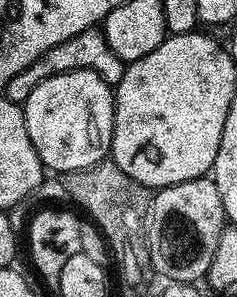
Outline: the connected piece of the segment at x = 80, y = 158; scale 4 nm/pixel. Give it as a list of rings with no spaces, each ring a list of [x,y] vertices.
[[[75,69],[50,79],[42,79],[22,103],[26,135],[38,151],[45,170],[56,175],[88,168],[105,160],[112,151],[112,132],[116,114],[113,86],[107,85],[94,71]]]

